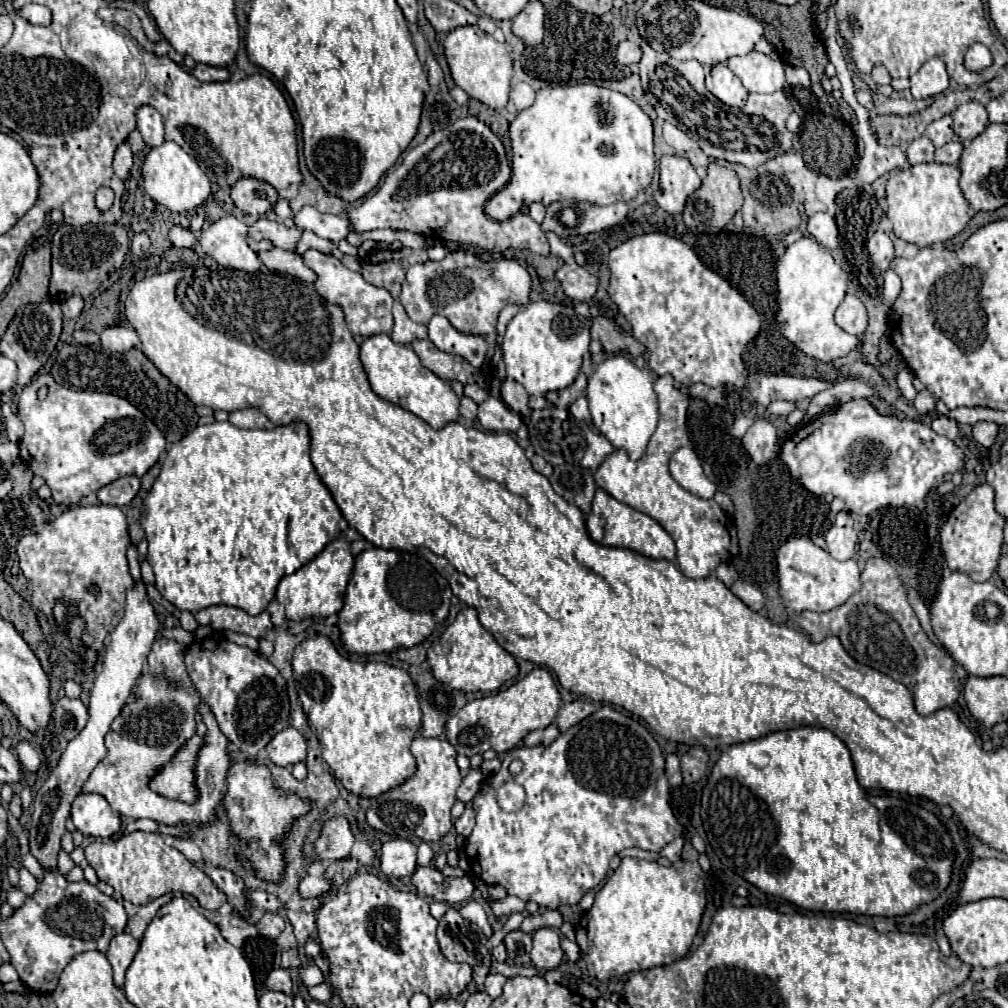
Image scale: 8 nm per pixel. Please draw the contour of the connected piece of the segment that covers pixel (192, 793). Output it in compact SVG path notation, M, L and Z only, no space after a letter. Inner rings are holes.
M196 716L196 722L198 722L198 734L194 738L190 738L184 744L184 748L178 750L178 754L172 758L172 762L168 766L164 766L150 782L150 788L166 798L176 798L182 802L196 800L194 760L196 760L196 752L202 744L202 738L206 732L206 726L200 722L198 716Z

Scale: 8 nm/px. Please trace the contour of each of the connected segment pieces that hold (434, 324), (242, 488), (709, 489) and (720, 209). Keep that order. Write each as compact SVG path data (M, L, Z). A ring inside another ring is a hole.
M442 314L434 316L428 322L428 338L434 342L436 348L450 352L450 354L458 354L476 368L482 368L486 362L486 352L488 352L486 336L464 334L456 330L448 322L448 318L444 318Z
M212 422L212 424L196 426L194 432L184 436L180 442L174 442L166 450L166 456L160 466L160 474L148 492L142 514L140 514L140 524L142 524L142 530L148 540L146 560L150 562L152 570L154 570L158 592L168 602L172 602L178 610L188 610L192 614L196 614L208 606L226 604L226 606L240 608L250 616L256 616L262 610L266 610L266 606L274 600L276 586L284 574L294 574L300 566L304 566L312 558L316 558L316 554L320 554L320 550L340 534L338 520L340 520L340 510L310 462L310 434L308 434L308 426L304 422L278 426L274 430L244 430L230 422Z
M678 448L670 458L670 474L672 478L688 492L710 500L714 498L716 484L710 482L700 466L700 460L692 448Z
M716 162L708 166L708 174L696 190L696 196L712 208L710 224L716 228L724 228L742 208L742 192L736 172Z

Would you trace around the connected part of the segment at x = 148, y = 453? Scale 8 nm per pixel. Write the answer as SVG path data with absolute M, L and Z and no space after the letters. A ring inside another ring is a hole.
M38 374L28 386L22 388L18 398L18 418L24 422L24 436L20 440L20 458L28 464L34 476L44 478L44 482L52 490L52 498L60 506L78 504L84 496L100 490L102 486L134 474L142 478L160 458L166 448L166 440L160 430L148 420L140 410L136 410L128 400L118 398L114 394L102 392L86 392L86 390L70 390L60 386L50 374ZM46 386L48 396L38 400L38 390Z

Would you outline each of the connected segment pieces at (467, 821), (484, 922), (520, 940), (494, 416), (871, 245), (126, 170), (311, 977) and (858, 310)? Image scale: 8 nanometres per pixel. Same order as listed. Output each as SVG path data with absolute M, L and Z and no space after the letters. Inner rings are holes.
M466 804L464 814L454 820L454 830L456 830L456 834L460 834L460 836L466 838L472 832L472 828L474 828L474 812L472 812L470 804Z
M468 902L468 904L462 904L460 906L460 914L466 918L466 920L470 920L470 922L476 922L482 930L484 930L484 935L488 938L493 934L492 926L490 926L490 922L488 922L488 918L486 918L486 912L484 912L484 908L478 904L478 902Z
M510 932L504 938L506 950L508 950L508 958L516 964L516 966L524 966L530 962L530 950L532 950L532 936L524 934L524 932Z
M488 398L478 406L478 420L484 430L492 432L518 432L522 424L522 418L498 398Z
M876 230L876 234L868 240L868 254L874 266L878 266L880 270L888 270L890 262L894 260L892 240L882 230Z
M124 142L116 154L114 154L114 172L120 180L128 180L130 176L130 168L132 168L132 150L130 146Z
M302 956L304 960L300 962L300 978L302 978L302 982L310 988L310 986L316 986L316 984L320 984L322 980L324 980L324 976L322 976L322 972L320 972L320 968L314 964L314 958L312 956Z
M846 294L844 302L836 310L836 324L842 330L846 330L848 334L860 336L866 330L866 324L868 324L868 316L866 316L864 304L856 296Z

